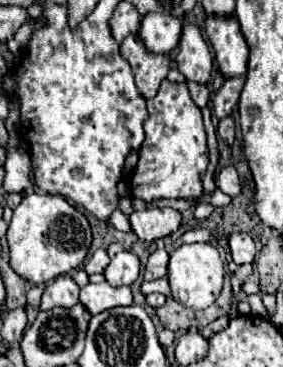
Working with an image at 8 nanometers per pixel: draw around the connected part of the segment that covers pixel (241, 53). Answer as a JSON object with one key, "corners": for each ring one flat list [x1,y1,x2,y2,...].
{"corners":[[207,18,207,36,215,50,219,72,225,78,245,76,249,62,249,48,235,18]]}

